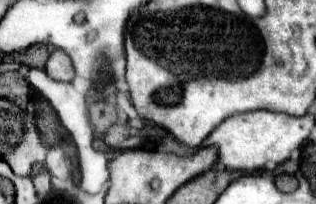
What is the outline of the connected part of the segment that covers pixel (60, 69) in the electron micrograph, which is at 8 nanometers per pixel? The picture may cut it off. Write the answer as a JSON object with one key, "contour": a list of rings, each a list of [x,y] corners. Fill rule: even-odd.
{"contour":[[[60,49],[52,51],[44,71],[54,81],[72,81],[74,79],[74,67],[72,67],[68,55],[64,51],[60,51]]]}

